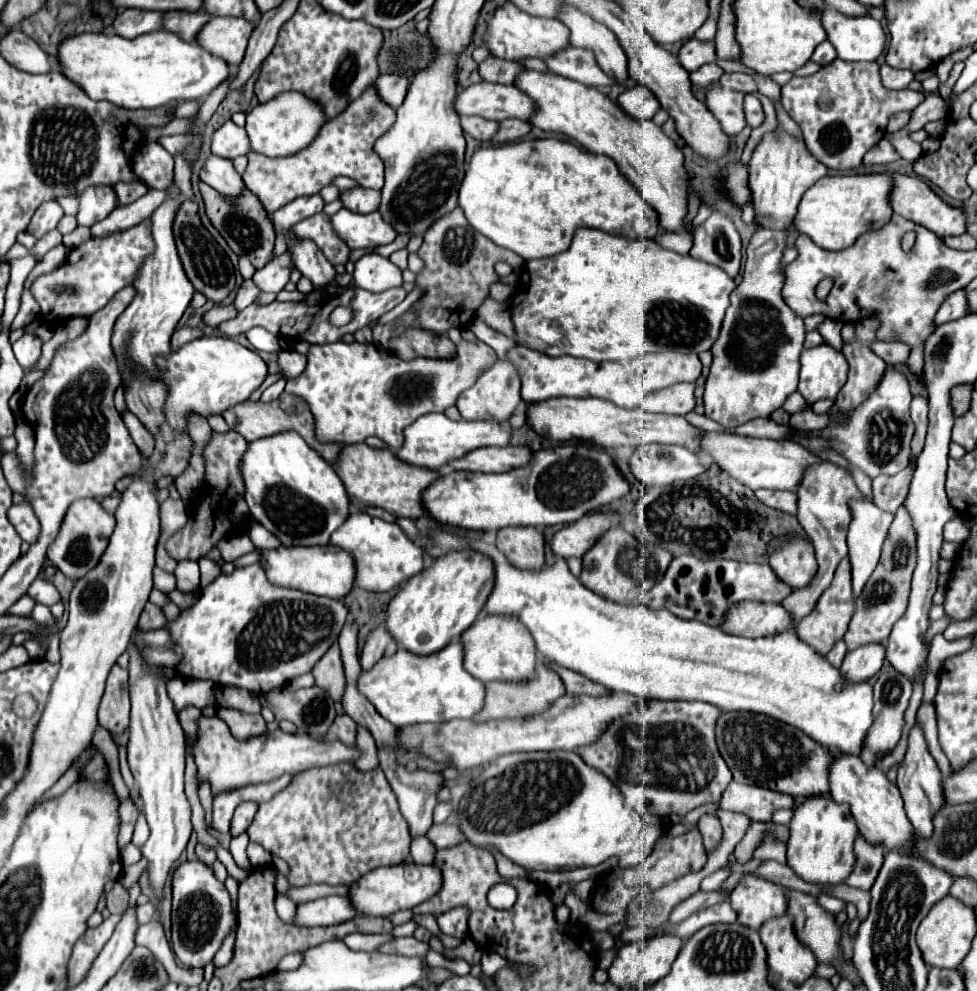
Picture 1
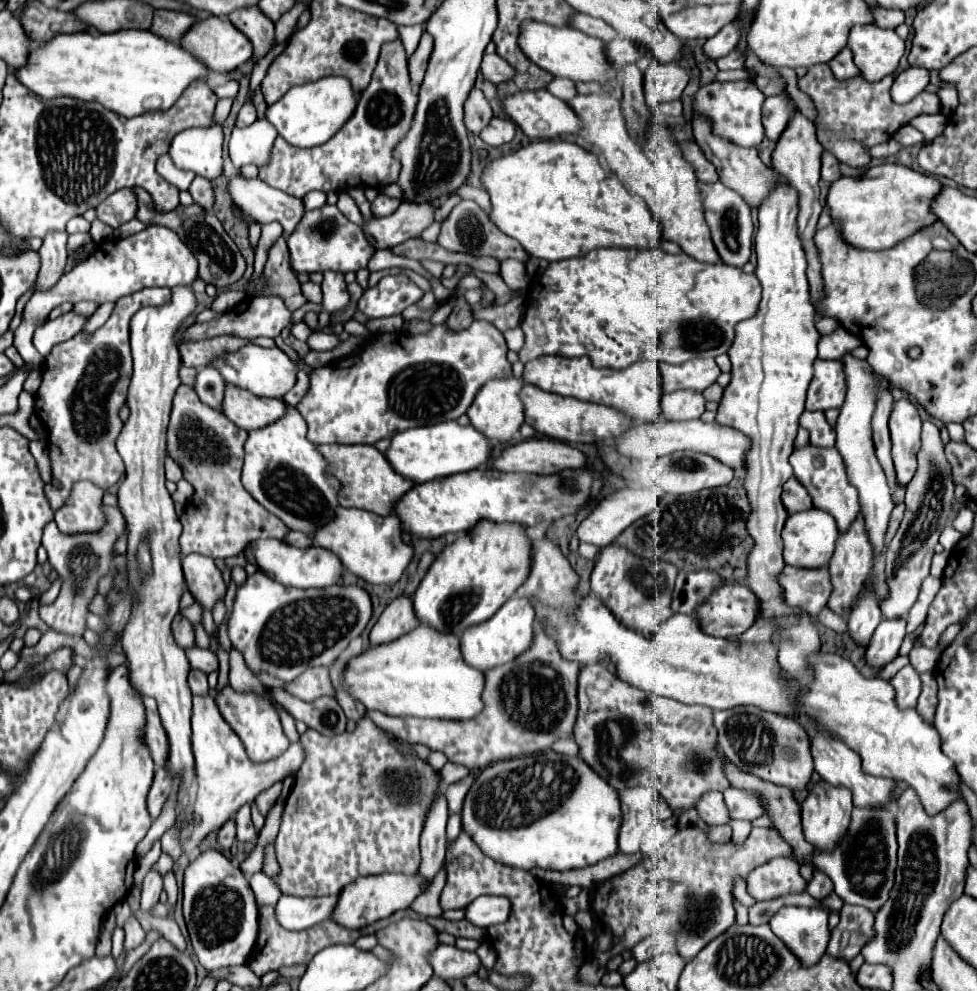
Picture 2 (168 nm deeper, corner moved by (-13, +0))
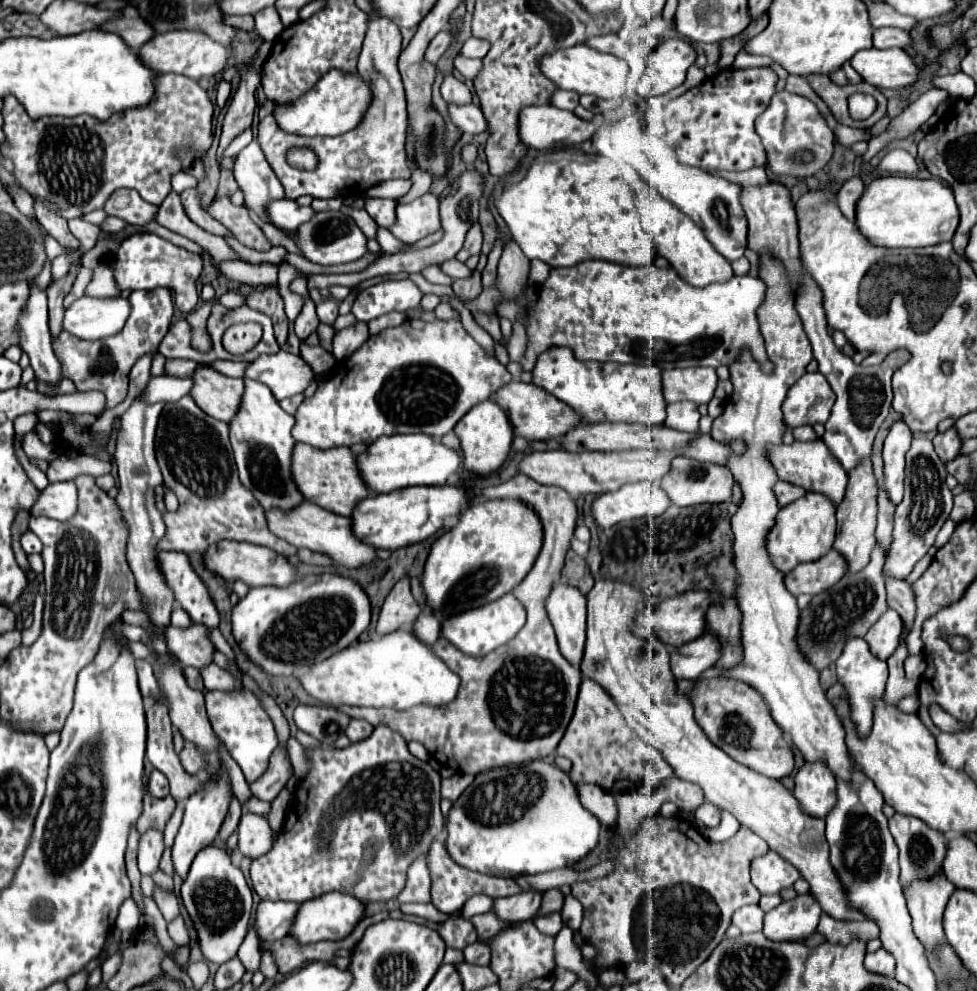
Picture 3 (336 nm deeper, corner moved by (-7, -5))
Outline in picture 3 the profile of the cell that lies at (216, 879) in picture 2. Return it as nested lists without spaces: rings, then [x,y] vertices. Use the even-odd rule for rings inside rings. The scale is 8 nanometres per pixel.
[[[208,846],[200,850],[192,862],[192,868],[182,884],[182,902],[196,928],[198,946],[204,960],[214,964],[226,964],[238,954],[240,944],[250,926],[252,916],[252,892],[244,880],[240,868],[232,866],[224,848]]]

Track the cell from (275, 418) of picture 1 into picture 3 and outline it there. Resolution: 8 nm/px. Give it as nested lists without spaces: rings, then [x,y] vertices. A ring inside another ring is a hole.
[[[198,368],[190,396],[212,418],[230,422],[242,404],[244,380],[228,378],[212,368]]]

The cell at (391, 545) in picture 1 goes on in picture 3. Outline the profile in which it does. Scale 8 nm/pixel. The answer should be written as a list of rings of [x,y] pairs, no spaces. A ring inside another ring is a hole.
[[[306,502],[294,510],[290,510],[290,514],[282,512],[282,510],[270,510],[270,512],[266,512],[266,520],[268,520],[270,530],[274,534],[278,534],[280,538],[284,538],[286,542],[294,544],[296,548],[308,548],[312,552],[322,552],[344,568],[362,568],[362,566],[372,564],[374,560],[378,560],[376,548],[356,538],[352,518],[334,514],[312,502]]]

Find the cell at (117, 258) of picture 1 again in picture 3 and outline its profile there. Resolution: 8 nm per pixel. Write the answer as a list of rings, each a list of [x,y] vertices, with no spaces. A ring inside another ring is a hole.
[[[134,234],[126,238],[116,250],[116,260],[108,260],[108,266],[114,272],[114,280],[120,292],[124,290],[154,290],[158,286],[174,290],[178,294],[178,310],[192,312],[198,304],[196,280],[202,272],[202,258],[184,248],[174,246],[172,242],[156,234]]]

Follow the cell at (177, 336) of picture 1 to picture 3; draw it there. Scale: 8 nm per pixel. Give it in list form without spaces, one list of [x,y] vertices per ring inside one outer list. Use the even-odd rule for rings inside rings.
[[[174,358],[174,360],[166,362],[166,372],[170,376],[188,376],[196,368],[198,368],[198,364],[194,360],[178,360],[178,358]]]

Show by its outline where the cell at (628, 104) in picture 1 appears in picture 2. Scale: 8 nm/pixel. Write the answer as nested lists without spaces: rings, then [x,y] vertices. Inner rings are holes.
[[[650,59],[650,65],[644,73],[644,95],[646,103],[656,109],[660,103],[668,103],[680,99],[684,87],[688,85],[688,69],[680,61],[660,63],[658,59]]]

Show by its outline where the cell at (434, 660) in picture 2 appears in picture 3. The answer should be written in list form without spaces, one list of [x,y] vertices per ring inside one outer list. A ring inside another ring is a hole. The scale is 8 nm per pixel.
[[[410,628],[396,630],[378,640],[348,646],[326,662],[312,666],[300,682],[304,690],[322,704],[386,706],[394,710],[410,710],[420,704],[446,706],[454,702],[460,686],[460,678],[432,652],[432,646],[418,640]]]

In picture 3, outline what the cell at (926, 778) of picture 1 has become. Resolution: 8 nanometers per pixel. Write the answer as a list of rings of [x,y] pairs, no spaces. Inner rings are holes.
[[[894,814],[890,820],[890,832],[900,848],[900,884],[902,888],[908,888],[916,880],[930,880],[936,878],[942,872],[942,862],[946,858],[948,840],[942,832],[926,826],[926,822],[914,818],[914,816],[902,816]]]

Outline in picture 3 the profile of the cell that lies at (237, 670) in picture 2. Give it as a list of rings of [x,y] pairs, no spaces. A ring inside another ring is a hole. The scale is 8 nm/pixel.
[[[158,552],[158,562],[168,586],[174,590],[176,602],[190,614],[192,622],[218,628],[220,614],[206,584],[194,572],[190,558],[182,552]]]

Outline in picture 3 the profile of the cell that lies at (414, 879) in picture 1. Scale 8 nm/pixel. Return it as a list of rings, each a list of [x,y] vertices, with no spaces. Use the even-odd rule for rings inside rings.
[[[328,892],[322,898],[314,898],[310,902],[304,902],[298,918],[294,920],[294,926],[290,934],[294,934],[300,942],[318,942],[318,940],[342,940],[352,934],[356,924],[364,918],[366,902],[354,898],[352,894],[344,892]]]

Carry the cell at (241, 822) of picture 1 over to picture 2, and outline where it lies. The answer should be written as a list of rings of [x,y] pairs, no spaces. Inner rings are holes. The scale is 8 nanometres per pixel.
[[[278,781],[276,785],[272,785],[270,789],[266,789],[264,793],[260,793],[260,795],[256,797],[256,805],[258,805],[258,809],[260,809],[264,815],[266,815],[268,809],[276,803],[280,791],[282,791],[282,781]]]

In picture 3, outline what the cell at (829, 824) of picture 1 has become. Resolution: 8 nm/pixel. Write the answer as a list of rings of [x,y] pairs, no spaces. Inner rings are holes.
[[[806,762],[794,776],[794,798],[800,802],[804,814],[814,818],[826,818],[826,814],[838,804],[836,778],[822,762]]]

